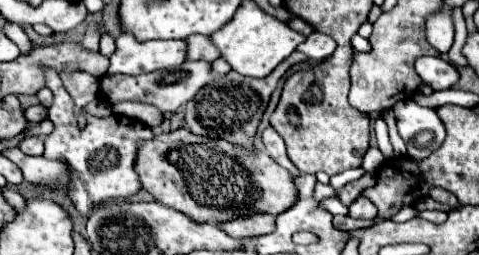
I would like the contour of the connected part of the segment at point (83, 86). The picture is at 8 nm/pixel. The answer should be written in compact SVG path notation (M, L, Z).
M73 71L73 73L61 73L59 75L63 85L67 87L69 95L75 99L74 111L80 128L84 128L86 120L82 114L83 107L97 99L97 77L85 73L85 71Z

